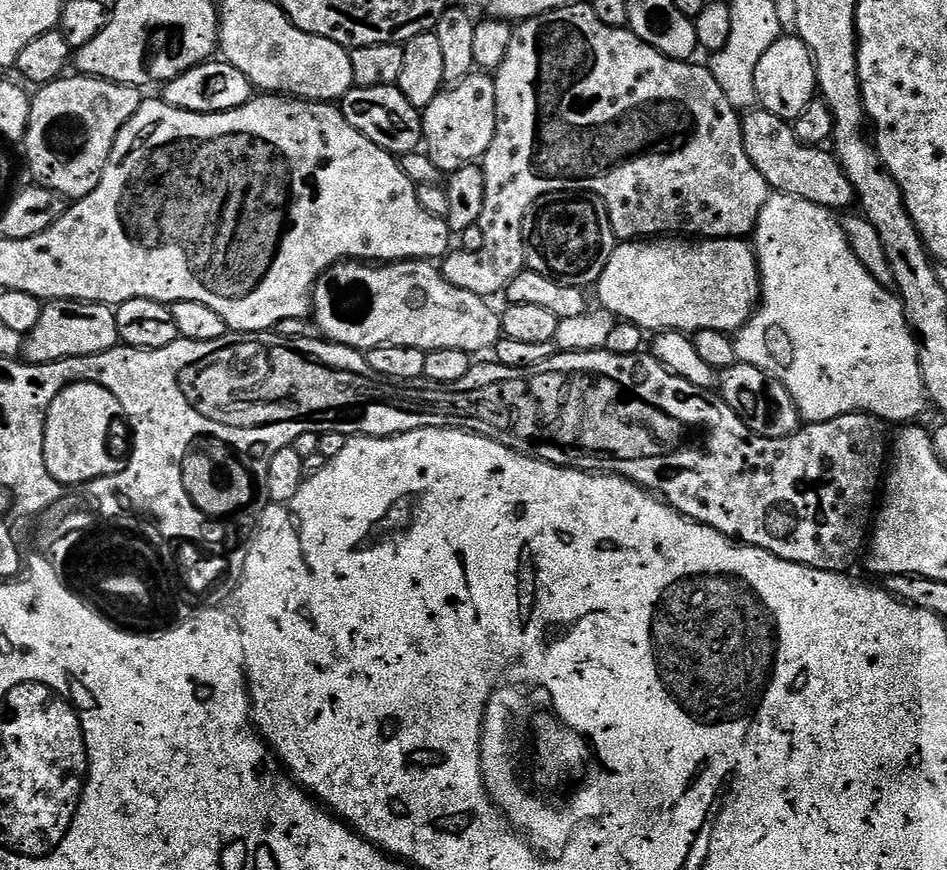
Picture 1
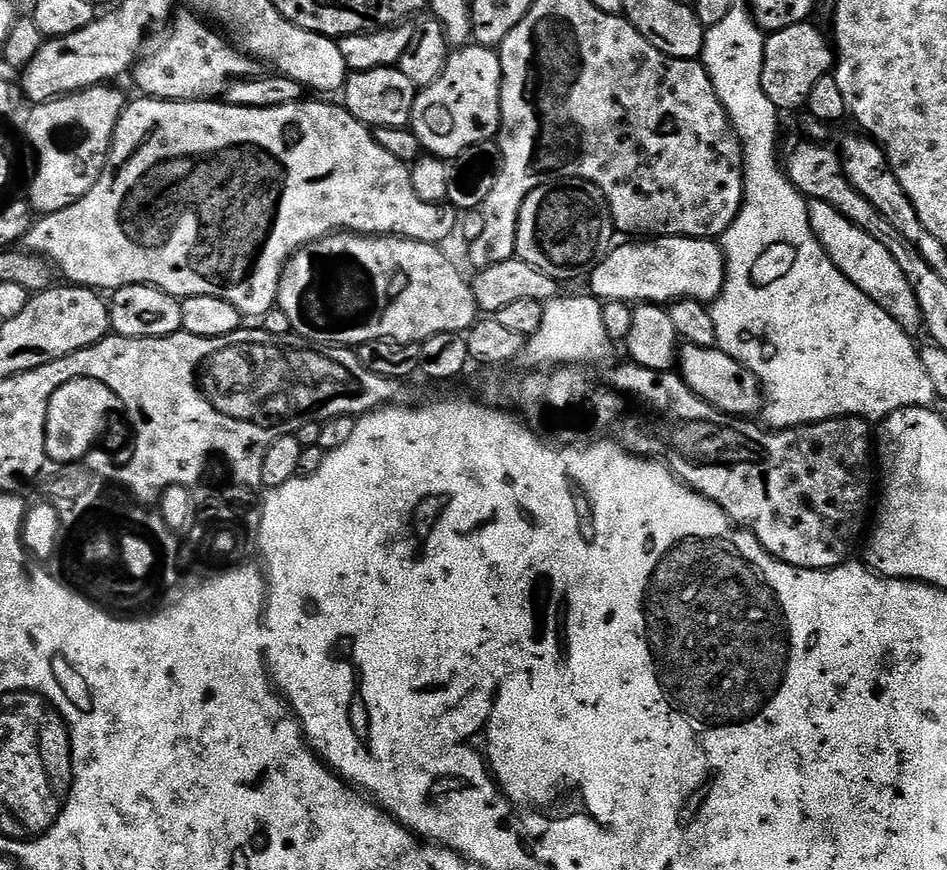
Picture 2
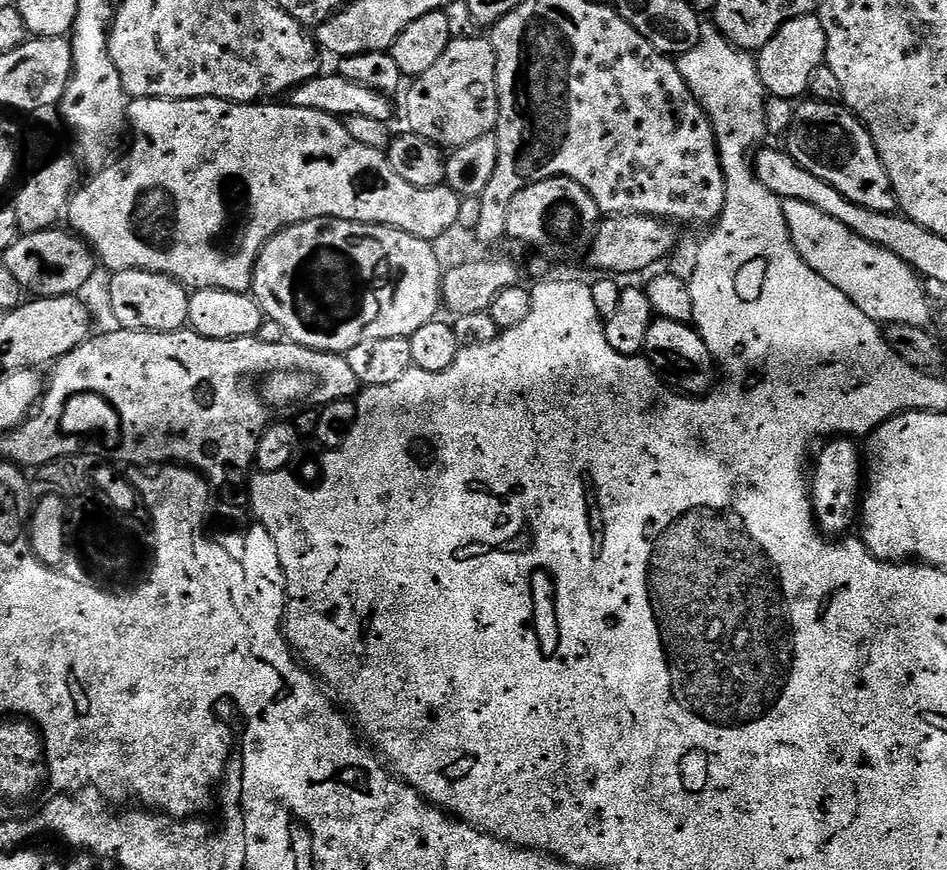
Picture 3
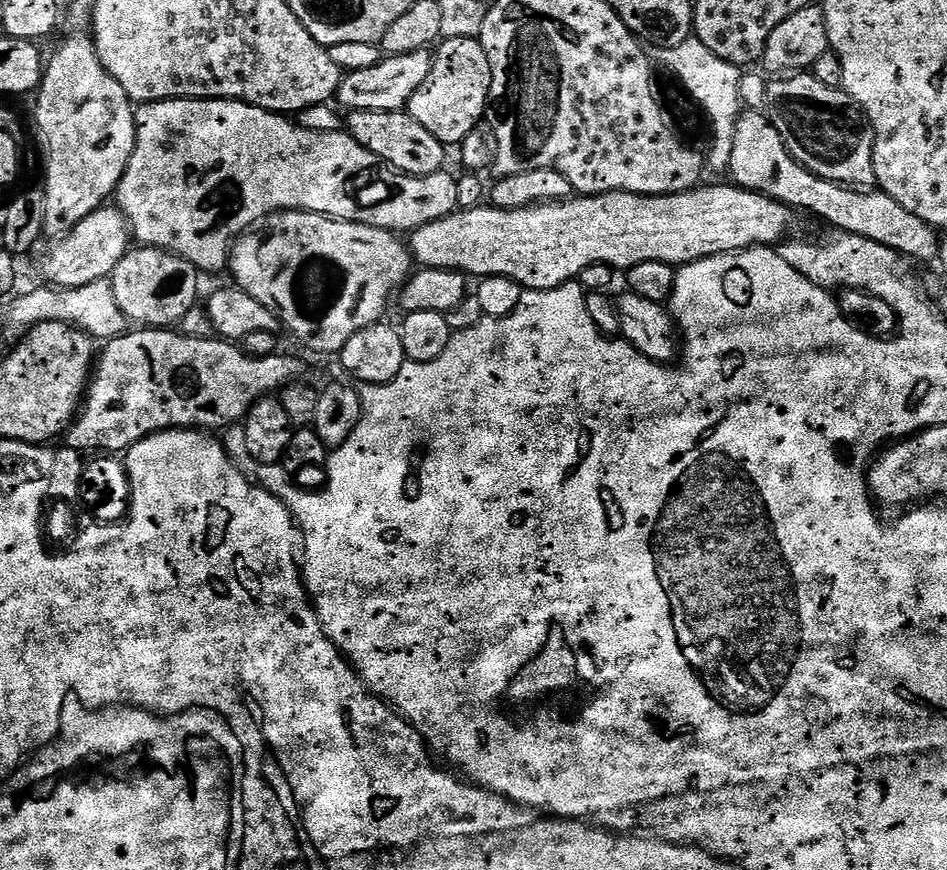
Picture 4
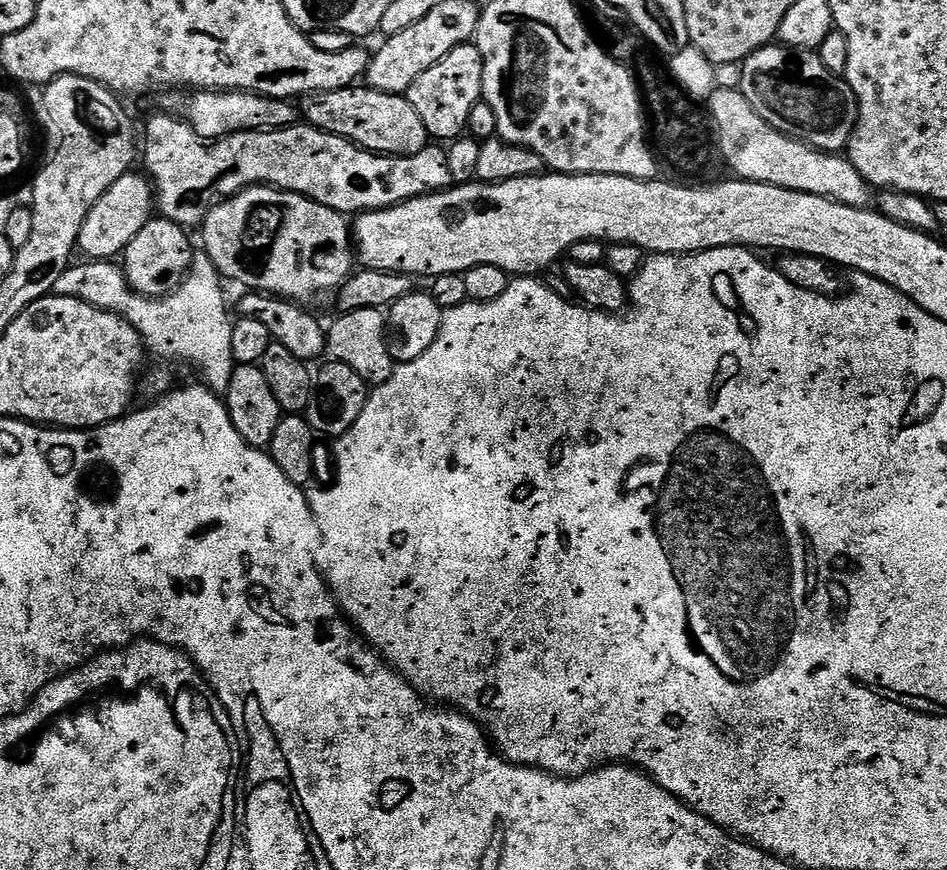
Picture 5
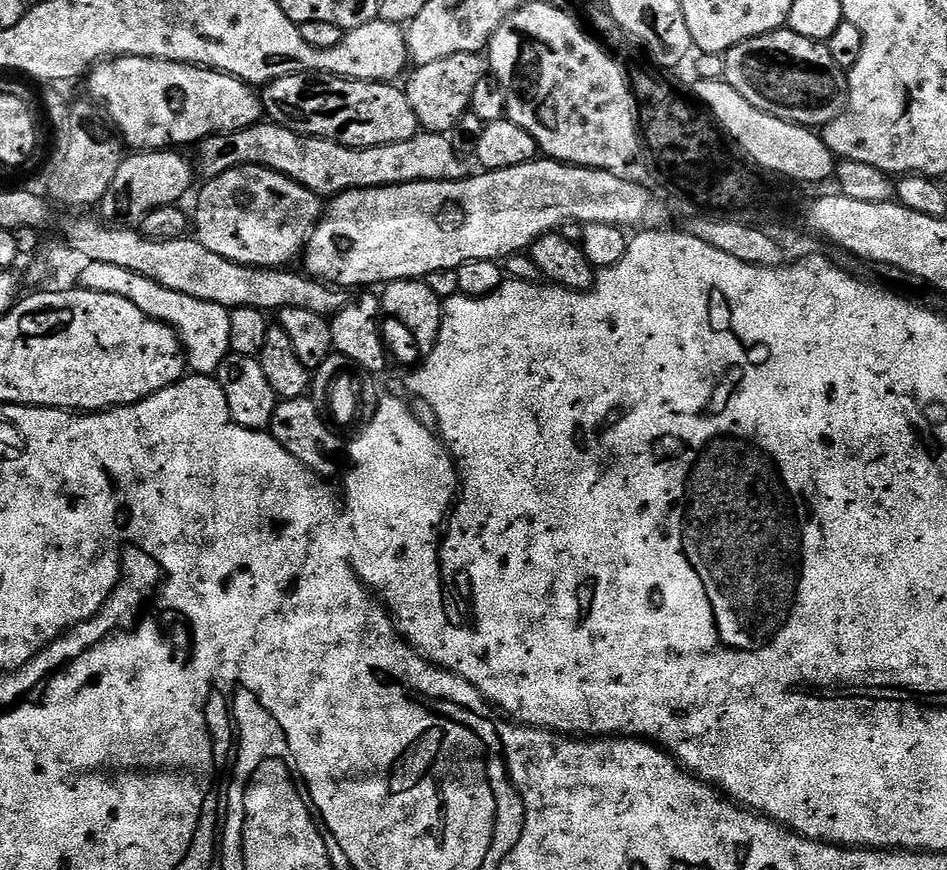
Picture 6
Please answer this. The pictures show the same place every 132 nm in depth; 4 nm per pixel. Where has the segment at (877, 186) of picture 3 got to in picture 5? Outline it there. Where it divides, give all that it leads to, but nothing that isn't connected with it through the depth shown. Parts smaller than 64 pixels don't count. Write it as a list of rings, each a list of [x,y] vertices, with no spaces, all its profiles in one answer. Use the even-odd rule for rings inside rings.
[[[783,46],[760,48],[743,60],[738,71],[739,92],[772,128],[820,152],[840,154],[847,149],[860,119],[860,107],[848,81],[830,74],[815,51]]]

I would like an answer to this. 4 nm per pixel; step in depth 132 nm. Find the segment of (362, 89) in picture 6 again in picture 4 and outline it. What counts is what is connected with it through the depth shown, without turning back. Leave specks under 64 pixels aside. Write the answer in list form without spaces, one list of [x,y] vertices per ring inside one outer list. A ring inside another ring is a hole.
[[[362,110],[361,112],[349,111],[346,116],[346,131],[354,137],[364,148],[368,148],[383,163],[399,168],[408,176],[425,176],[441,171],[445,167],[445,145],[425,130],[423,126],[414,122],[407,111],[387,112],[386,110]]]

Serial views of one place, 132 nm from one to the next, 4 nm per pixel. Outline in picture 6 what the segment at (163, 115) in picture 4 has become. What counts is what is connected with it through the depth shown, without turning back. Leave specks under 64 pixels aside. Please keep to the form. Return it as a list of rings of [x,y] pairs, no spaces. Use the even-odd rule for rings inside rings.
[[[261,122],[240,132],[226,132],[223,136],[201,140],[195,152],[195,171],[199,175],[201,172],[204,178],[226,174],[226,170],[243,164],[261,164],[288,176],[321,198],[338,196],[352,188],[381,188],[419,180],[463,180],[470,172],[464,165],[465,157],[454,150],[447,135],[425,131],[406,142],[383,144],[377,148],[348,148],[333,140],[300,136],[277,124]]]

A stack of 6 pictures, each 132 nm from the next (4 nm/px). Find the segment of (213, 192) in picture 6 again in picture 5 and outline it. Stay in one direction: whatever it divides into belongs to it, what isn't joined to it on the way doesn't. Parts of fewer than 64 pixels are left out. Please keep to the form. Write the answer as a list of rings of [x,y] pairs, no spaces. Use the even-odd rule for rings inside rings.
[[[253,186],[237,196],[229,197],[208,212],[202,225],[204,248],[207,259],[221,277],[245,284],[245,289],[261,294],[271,294],[291,300],[301,306],[311,305],[311,300],[327,292],[339,293],[348,283],[357,267],[358,257],[354,251],[354,232],[345,213],[335,212],[297,192],[286,192],[283,188]]]

